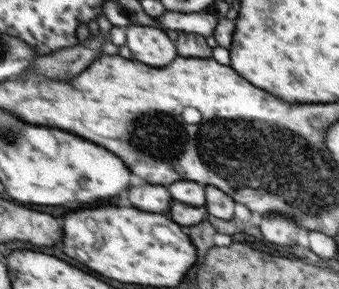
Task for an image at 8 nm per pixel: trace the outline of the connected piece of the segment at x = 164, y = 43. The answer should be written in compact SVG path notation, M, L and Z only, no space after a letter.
M126 26L125 46L135 60L143 60L143 64L151 64L153 68L167 66L177 56L176 46L165 32L151 26Z

